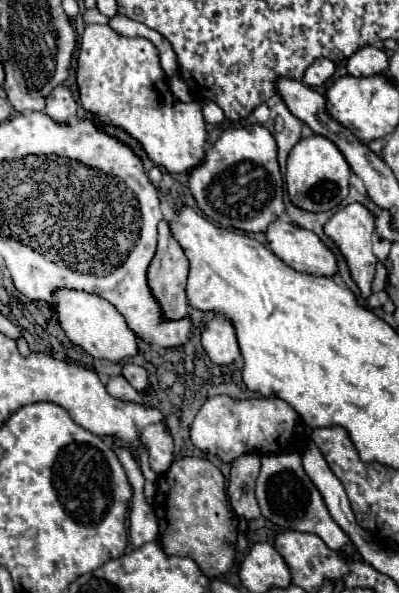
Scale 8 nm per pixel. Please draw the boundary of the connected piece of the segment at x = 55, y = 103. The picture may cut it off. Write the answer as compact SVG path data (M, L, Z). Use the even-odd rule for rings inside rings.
M60 84L46 96L46 110L48 116L52 116L56 122L72 122L76 116L76 100L68 86Z

